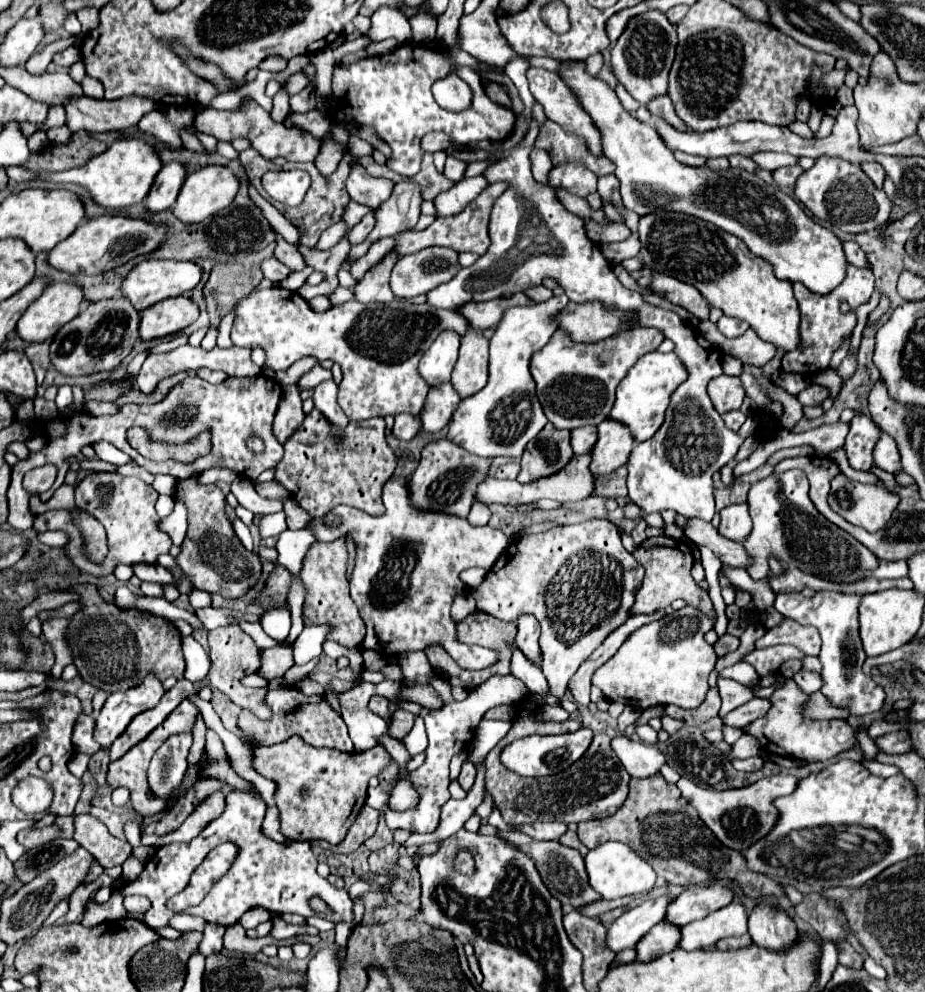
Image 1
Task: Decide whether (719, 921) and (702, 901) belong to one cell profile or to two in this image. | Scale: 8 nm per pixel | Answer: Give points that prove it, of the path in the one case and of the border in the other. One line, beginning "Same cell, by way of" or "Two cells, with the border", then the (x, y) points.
Two cells, with the border (680, 928), (693, 921), (704, 919), (707, 915), (733, 902)

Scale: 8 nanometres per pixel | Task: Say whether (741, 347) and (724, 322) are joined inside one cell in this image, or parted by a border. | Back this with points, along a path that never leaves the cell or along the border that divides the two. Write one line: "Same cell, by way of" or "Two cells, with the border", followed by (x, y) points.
Two cells, with the border (717, 324), (719, 331), (728, 338), (739, 338), (750, 328)

